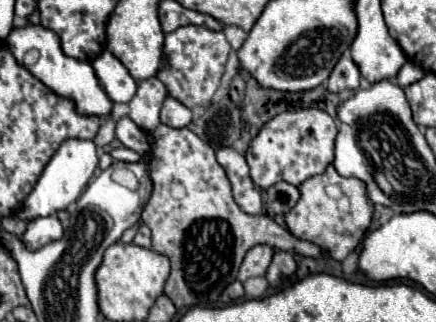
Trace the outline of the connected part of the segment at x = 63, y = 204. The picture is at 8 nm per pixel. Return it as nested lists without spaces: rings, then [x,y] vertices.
[[[67,139],[55,151],[51,161],[45,165],[39,181],[35,183],[33,191],[29,193],[29,197],[23,205],[23,211],[17,217],[25,221],[25,217],[35,219],[35,217],[53,215],[57,211],[65,211],[83,193],[89,179],[93,177],[95,167],[97,167],[97,147],[95,147],[95,143],[87,141],[87,139]]]

